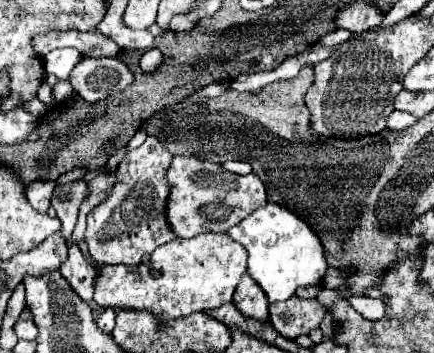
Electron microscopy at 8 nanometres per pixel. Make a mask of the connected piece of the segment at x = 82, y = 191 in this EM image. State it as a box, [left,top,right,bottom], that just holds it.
[52,181,88,241]

